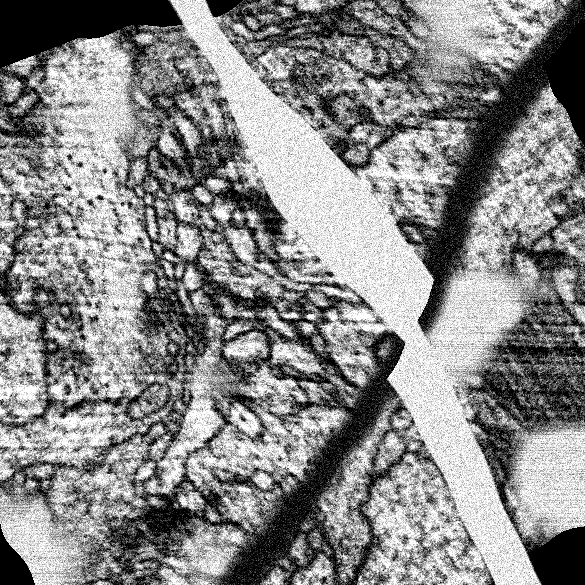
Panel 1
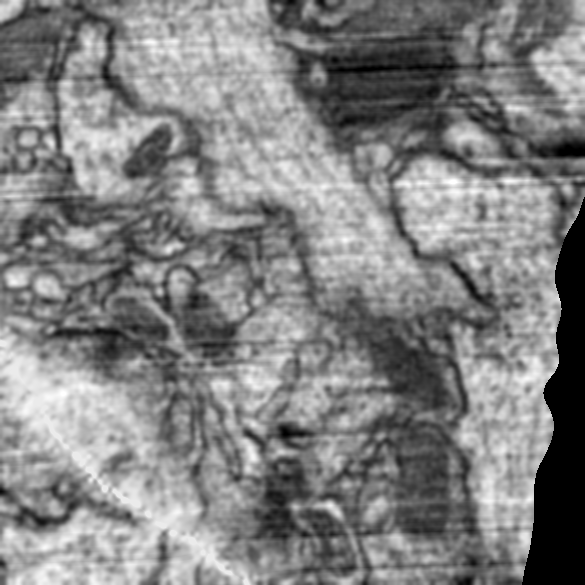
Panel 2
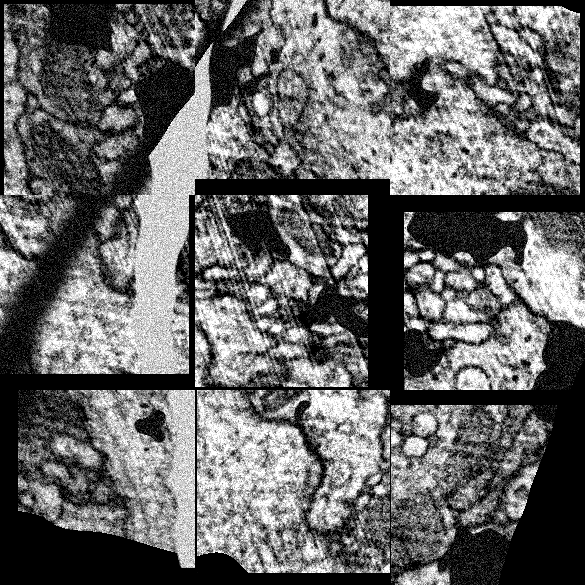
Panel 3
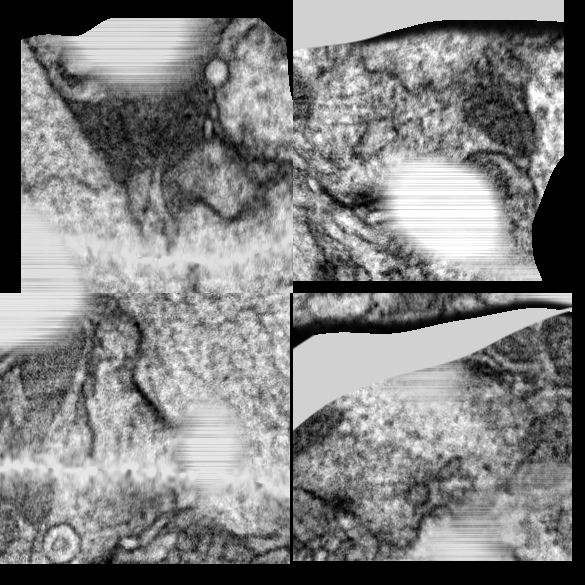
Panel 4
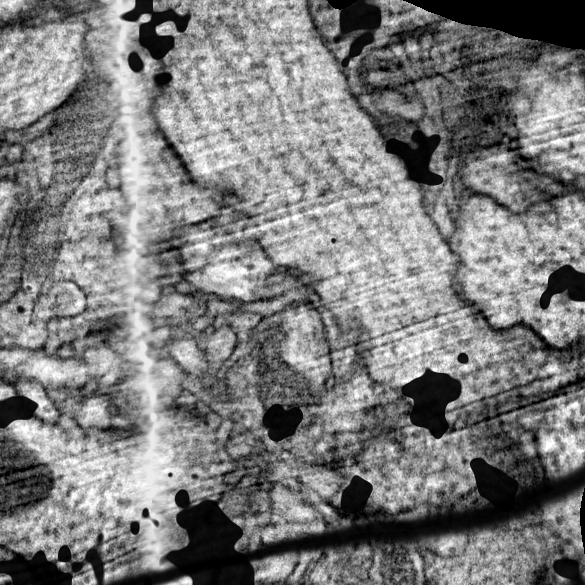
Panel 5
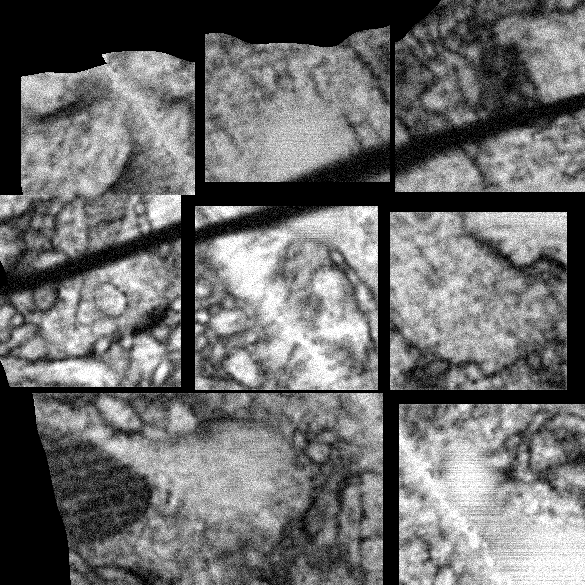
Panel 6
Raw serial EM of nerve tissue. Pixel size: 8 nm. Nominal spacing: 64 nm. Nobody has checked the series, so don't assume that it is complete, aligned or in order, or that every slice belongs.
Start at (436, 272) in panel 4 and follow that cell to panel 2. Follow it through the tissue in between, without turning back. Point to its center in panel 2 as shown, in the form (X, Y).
(373, 515)

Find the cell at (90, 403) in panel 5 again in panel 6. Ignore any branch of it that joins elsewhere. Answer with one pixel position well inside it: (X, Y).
(181, 423)

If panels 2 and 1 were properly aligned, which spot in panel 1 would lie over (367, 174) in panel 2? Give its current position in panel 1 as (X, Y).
(401, 426)

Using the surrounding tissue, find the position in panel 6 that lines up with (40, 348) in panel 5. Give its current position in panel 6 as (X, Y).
(89, 353)

